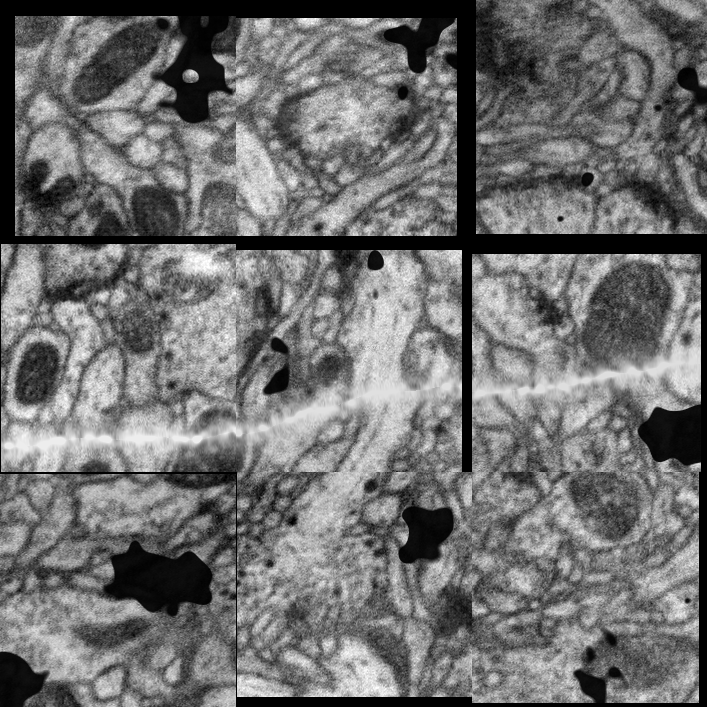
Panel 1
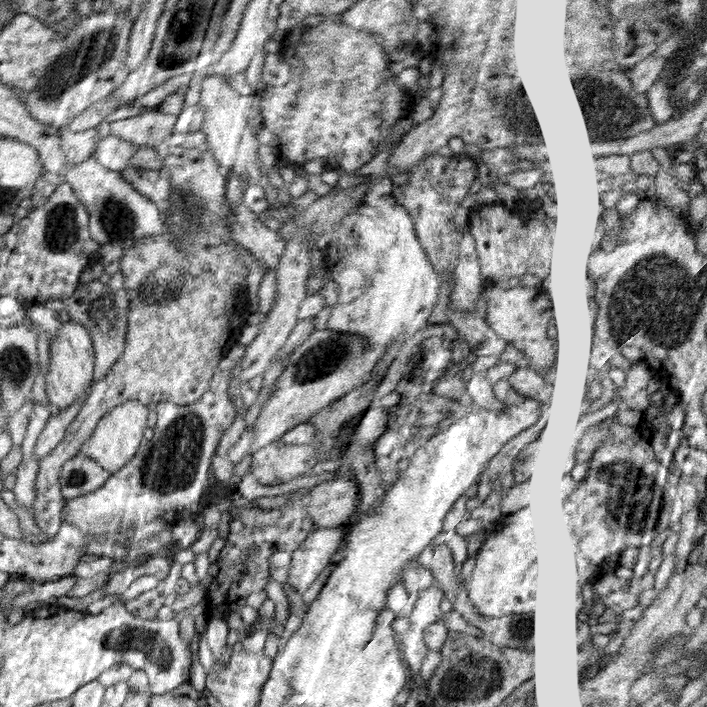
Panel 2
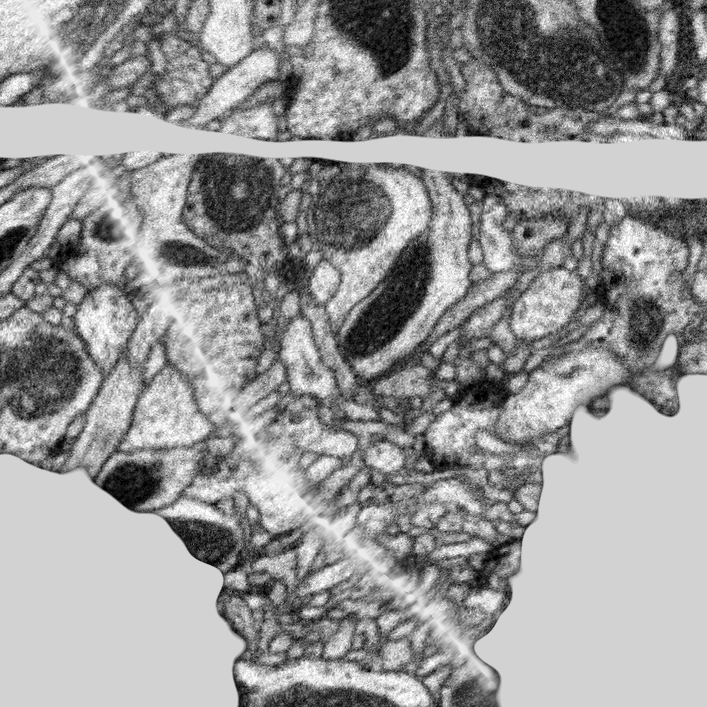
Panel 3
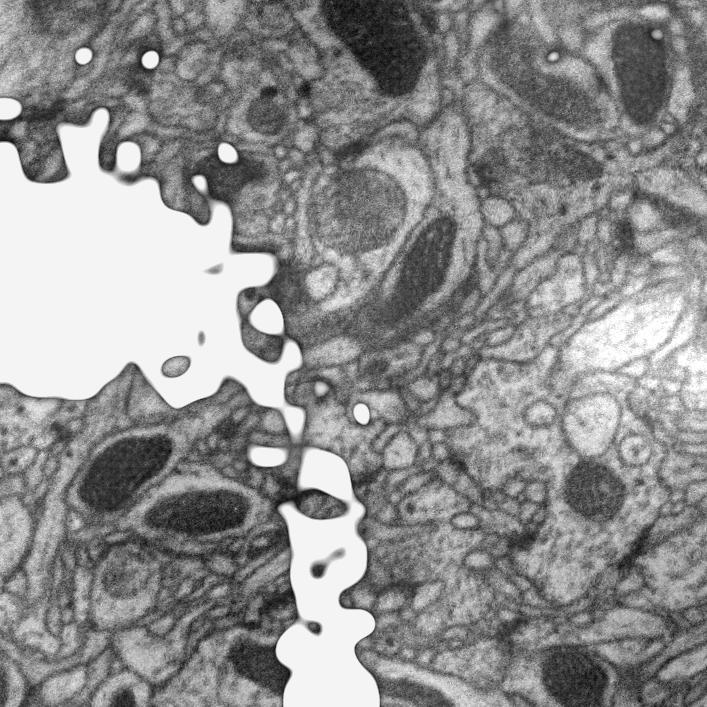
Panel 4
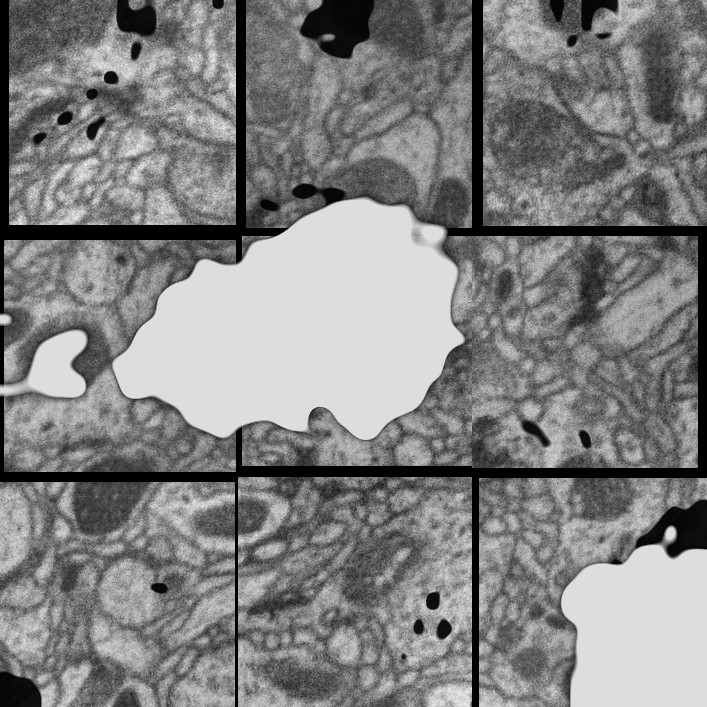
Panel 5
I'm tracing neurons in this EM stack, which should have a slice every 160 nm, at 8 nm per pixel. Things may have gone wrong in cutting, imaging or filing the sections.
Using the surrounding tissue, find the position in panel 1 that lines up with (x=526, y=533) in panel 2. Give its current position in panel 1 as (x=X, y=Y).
(x=530, y=538)

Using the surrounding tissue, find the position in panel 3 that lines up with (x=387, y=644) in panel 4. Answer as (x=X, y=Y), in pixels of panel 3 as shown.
(x=392, y=670)

